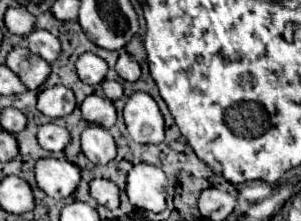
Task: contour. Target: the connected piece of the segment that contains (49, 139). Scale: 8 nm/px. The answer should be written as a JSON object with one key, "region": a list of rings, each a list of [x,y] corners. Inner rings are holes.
{"region":[[[47,123],[47,125],[41,125],[39,127],[37,139],[39,139],[39,145],[43,149],[53,151],[53,153],[59,153],[59,151],[63,151],[69,145],[71,135],[69,135],[69,131],[65,127],[55,125],[55,123]]]}

